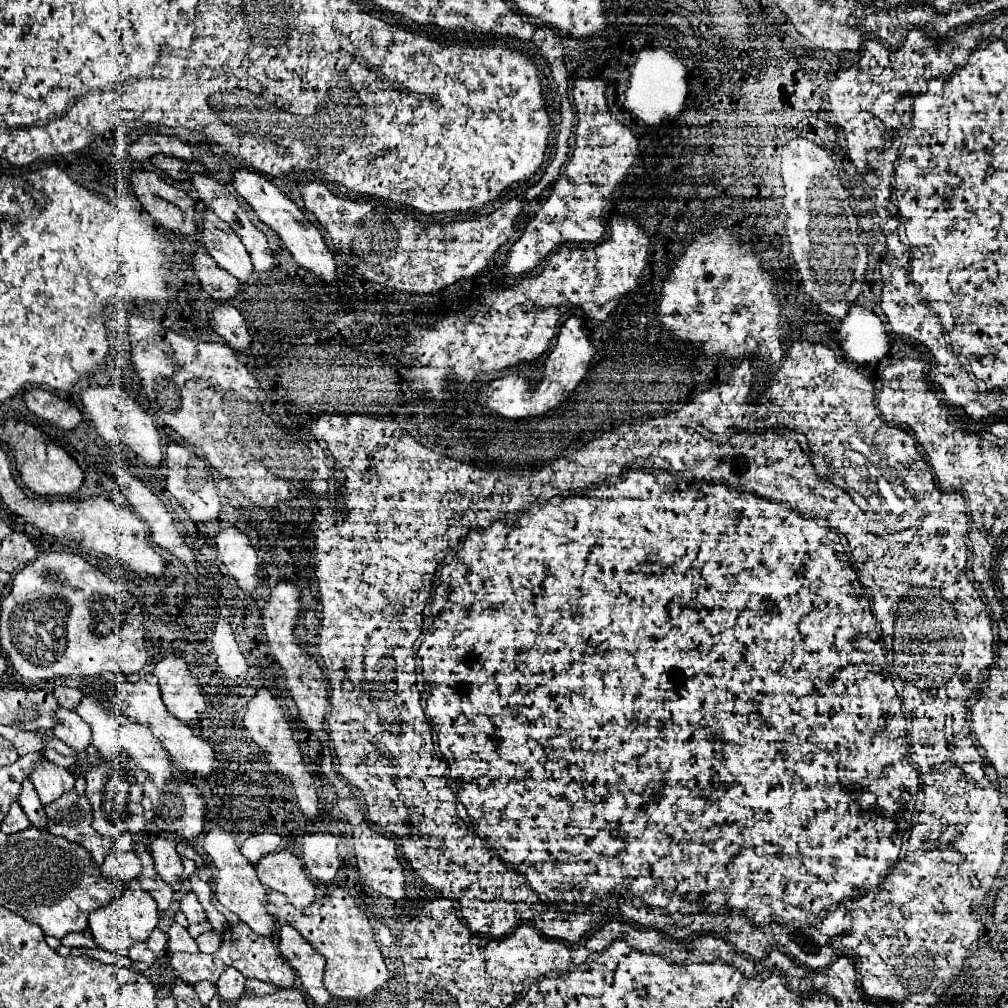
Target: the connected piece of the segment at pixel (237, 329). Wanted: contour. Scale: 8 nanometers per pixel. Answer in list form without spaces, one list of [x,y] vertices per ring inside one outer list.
[[[218,305],[210,313],[210,327],[226,339],[226,343],[236,351],[246,351],[250,345],[250,333],[244,317],[234,305]]]

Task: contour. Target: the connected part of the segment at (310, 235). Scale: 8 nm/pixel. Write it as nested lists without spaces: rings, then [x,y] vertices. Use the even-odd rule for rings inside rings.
[[[242,167],[242,169],[234,169],[232,171],[232,185],[236,189],[236,193],[254,209],[254,213],[258,215],[258,219],[262,223],[266,223],[268,227],[272,227],[278,237],[284,241],[284,245],[288,247],[288,251],[292,253],[292,257],[296,259],[296,263],[300,263],[304,269],[314,271],[316,275],[324,277],[326,281],[334,281],[336,277],[336,265],[334,265],[334,257],[328,251],[320,231],[308,221],[308,217],[296,207],[294,201],[290,201],[276,185],[272,185],[264,175],[260,173],[252,173],[250,169]]]

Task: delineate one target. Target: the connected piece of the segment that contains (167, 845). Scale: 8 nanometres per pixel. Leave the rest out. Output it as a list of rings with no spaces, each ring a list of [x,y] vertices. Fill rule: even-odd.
[[[158,837],[152,847],[152,859],[154,859],[154,865],[156,865],[156,871],[158,875],[176,889],[178,885],[178,879],[182,875],[182,859],[178,855],[178,849],[176,849],[176,843],[170,841],[170,839],[162,839]]]

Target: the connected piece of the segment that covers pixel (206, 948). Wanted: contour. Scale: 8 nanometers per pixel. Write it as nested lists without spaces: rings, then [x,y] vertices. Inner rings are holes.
[[[208,931],[208,933],[202,933],[196,937],[196,943],[198,943],[200,951],[204,951],[204,953],[214,953],[220,947],[220,941],[222,941],[222,935],[216,931]]]

